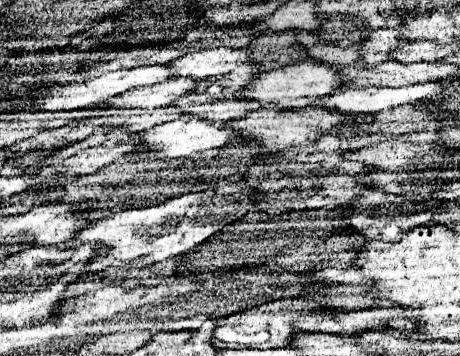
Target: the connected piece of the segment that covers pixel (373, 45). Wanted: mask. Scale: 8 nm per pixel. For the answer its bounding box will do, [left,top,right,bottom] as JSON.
[360,28,408,64]

